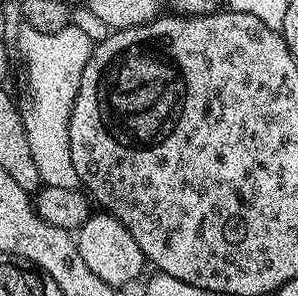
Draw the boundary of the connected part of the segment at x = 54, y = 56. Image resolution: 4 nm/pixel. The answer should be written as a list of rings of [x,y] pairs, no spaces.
[[[21,23],[19,27],[16,40],[26,68],[30,94],[30,104],[28,110],[23,111],[23,120],[41,183],[50,187],[77,189],[81,182],[72,163],[68,124],[80,79],[94,53],[95,43],[73,24],[54,33],[39,32],[26,23]]]

